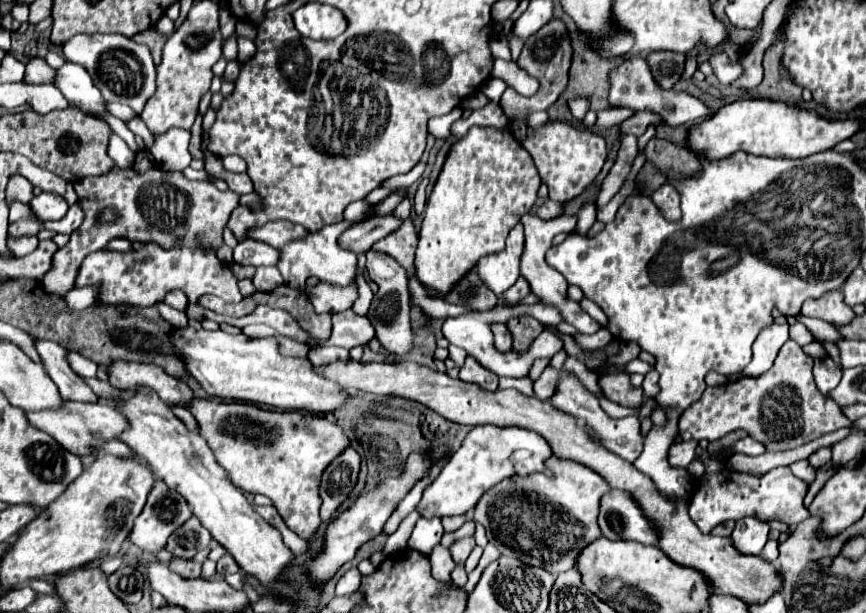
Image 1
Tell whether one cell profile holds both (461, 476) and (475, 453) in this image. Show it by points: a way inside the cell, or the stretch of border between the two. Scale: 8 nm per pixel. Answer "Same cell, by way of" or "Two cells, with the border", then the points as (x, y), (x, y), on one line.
Same cell, by way of (466, 462)

